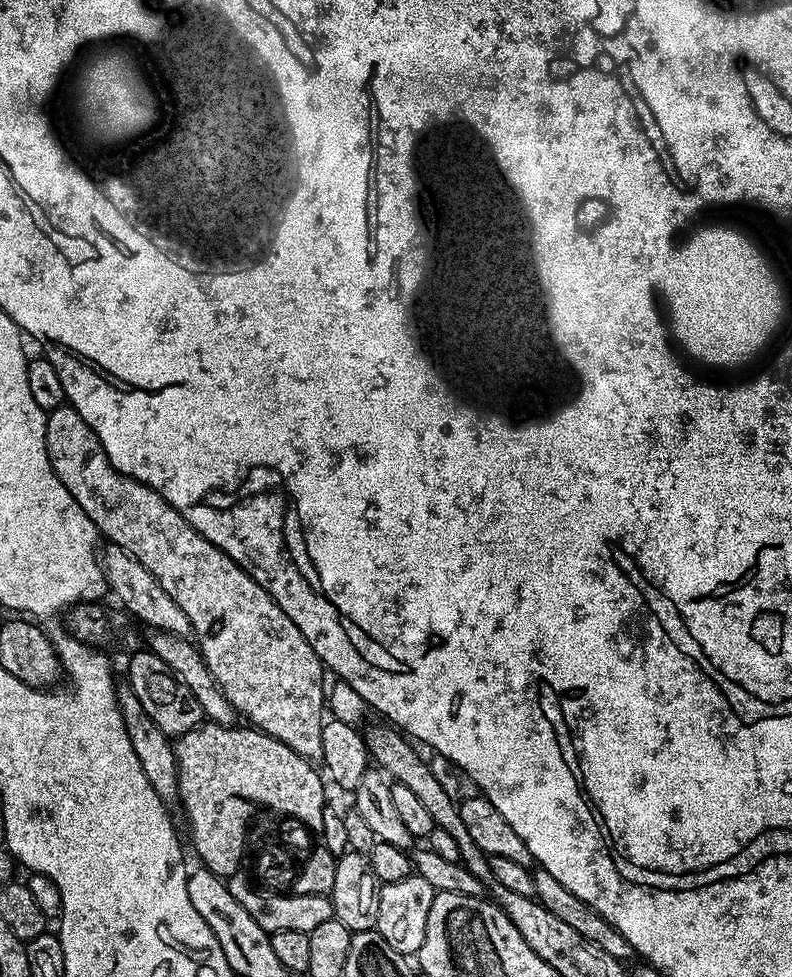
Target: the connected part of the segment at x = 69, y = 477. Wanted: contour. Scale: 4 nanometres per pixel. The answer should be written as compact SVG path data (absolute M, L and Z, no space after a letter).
M61 406L47 413L46 442L48 456L56 476L70 490L84 513L96 523L97 533L105 541L122 546L135 560L142 562L154 578L160 580L162 590L178 602L192 623L192 636L202 658L214 674L226 698L244 716L249 725L268 736L286 742L298 754L313 762L323 761L322 730L326 719L326 669L318 654L306 642L302 630L290 622L287 614L276 605L276 599L248 572L242 571L222 549L214 546L199 530L188 523L183 514L165 502L153 488L145 486L133 476L124 476L113 466L104 452L100 439L76 409Z

